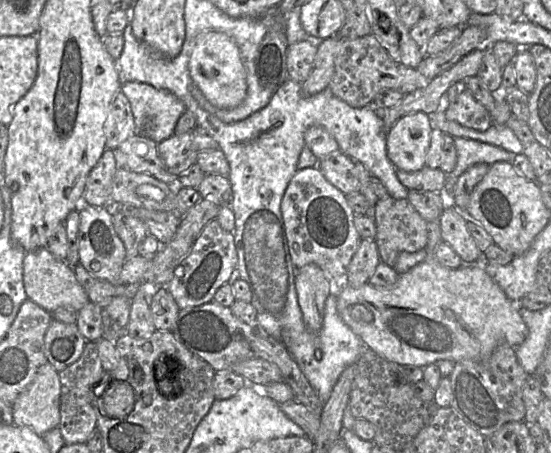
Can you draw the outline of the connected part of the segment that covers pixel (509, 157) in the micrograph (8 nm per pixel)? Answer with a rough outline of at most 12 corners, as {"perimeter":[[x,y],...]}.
{"perimeter":[[464,137],[453,138],[457,179],[474,164],[512,162],[517,155]]}

